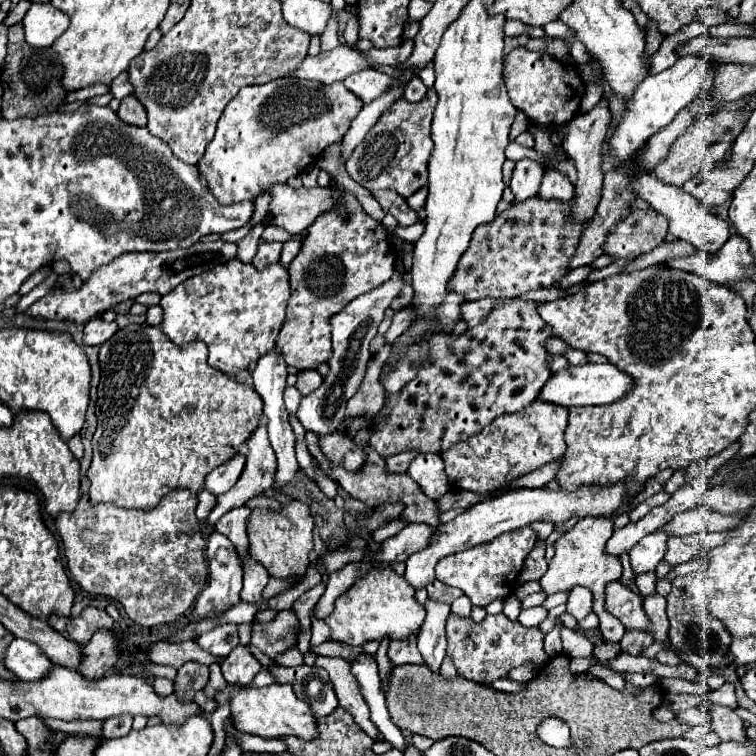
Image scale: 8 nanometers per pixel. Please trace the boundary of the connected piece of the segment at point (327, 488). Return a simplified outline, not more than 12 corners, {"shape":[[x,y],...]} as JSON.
{"shape":[[313,457],[318,486],[329,499],[337,495],[338,485],[320,469]]}

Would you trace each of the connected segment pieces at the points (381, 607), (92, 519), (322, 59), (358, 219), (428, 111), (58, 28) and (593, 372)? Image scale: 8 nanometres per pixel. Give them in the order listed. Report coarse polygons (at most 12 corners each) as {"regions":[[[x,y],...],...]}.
{"regions":[[[372,565],[324,619],[332,639],[406,639],[426,611],[392,567]],[[198,495],[60,513],[68,569],[152,627],[208,581]],[[414,40],[364,53],[338,45],[294,75],[328,85],[378,65],[402,65]],[[352,193],[288,265],[276,339],[298,371],[332,357],[330,317],[390,277],[396,251]],[[434,89],[396,99],[348,157],[368,191],[428,183]],[[32,3],[22,25],[28,45],[50,47],[68,29],[68,15]],[[612,363],[552,373],[540,399],[610,405],[636,381]]]}

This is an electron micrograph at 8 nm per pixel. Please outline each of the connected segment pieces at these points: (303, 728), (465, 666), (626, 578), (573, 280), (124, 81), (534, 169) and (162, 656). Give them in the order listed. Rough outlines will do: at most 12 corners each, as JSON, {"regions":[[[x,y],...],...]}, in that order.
{"regions":[[[226,685],[238,731],[266,739],[316,737],[316,719],[292,685]],[[450,613],[446,655],[480,685],[550,659],[540,627]],[[620,555],[623,574],[620,581],[640,595],[628,555]],[[589,265],[576,268],[554,286],[568,289],[591,272]],[[126,71],[112,81],[110,91],[116,99],[132,93]],[[520,159],[512,173],[510,189],[516,201],[538,193],[544,167]],[[196,641],[152,643],[150,661],[174,669],[188,661],[210,665],[222,661],[204,653]]]}

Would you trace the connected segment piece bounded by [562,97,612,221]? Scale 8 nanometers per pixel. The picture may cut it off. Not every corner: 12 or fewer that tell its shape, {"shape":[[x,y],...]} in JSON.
{"shape":[[608,99],[576,115],[562,147],[578,167],[574,217],[590,219],[602,191]]}

